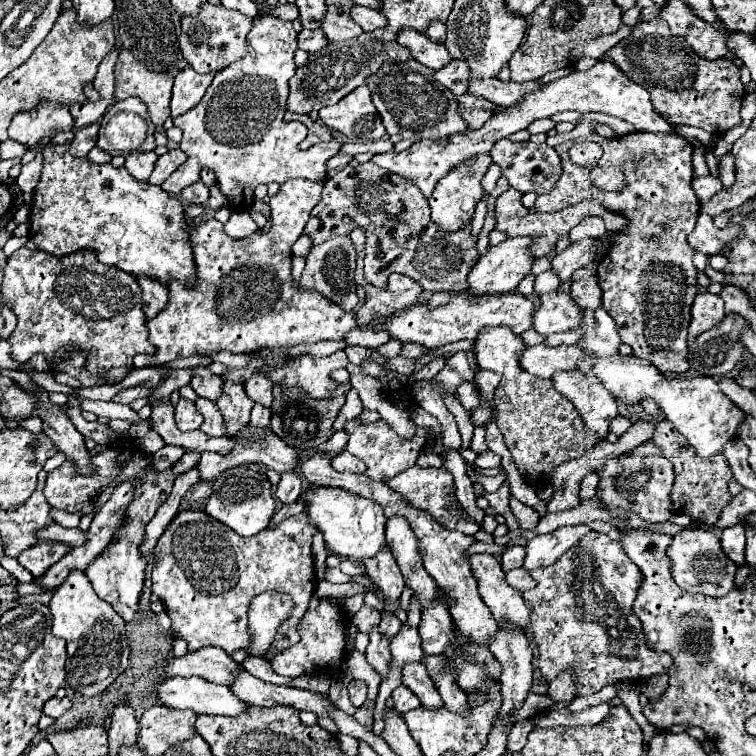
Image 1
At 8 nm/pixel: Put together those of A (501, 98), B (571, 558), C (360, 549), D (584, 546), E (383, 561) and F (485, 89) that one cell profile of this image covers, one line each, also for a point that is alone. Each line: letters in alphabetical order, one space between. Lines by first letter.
A F
B D
C
E

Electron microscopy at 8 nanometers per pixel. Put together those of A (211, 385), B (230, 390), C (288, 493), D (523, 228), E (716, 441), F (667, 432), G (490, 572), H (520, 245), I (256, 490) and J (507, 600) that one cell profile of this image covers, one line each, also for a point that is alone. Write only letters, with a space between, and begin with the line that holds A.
A
B
C
D
E
F
G J
H
I

